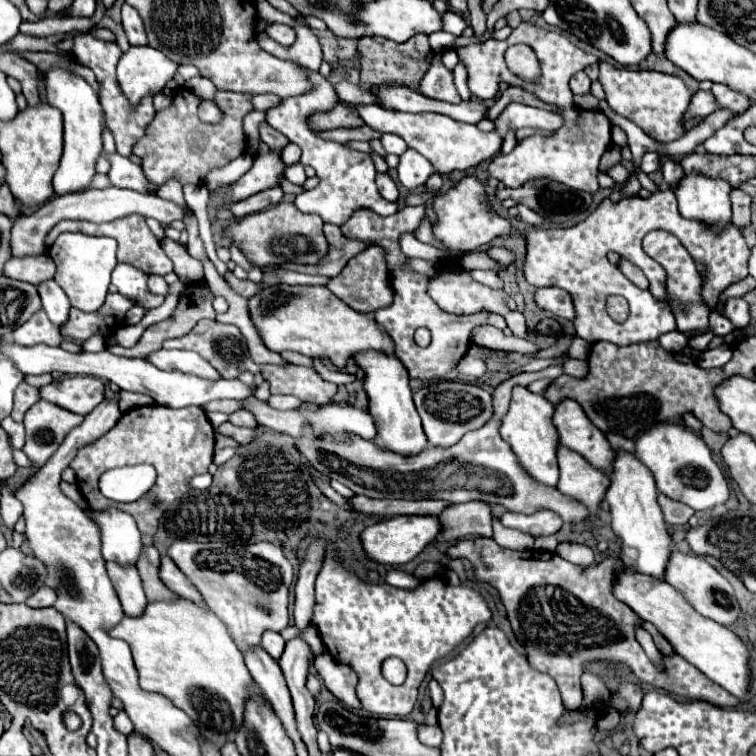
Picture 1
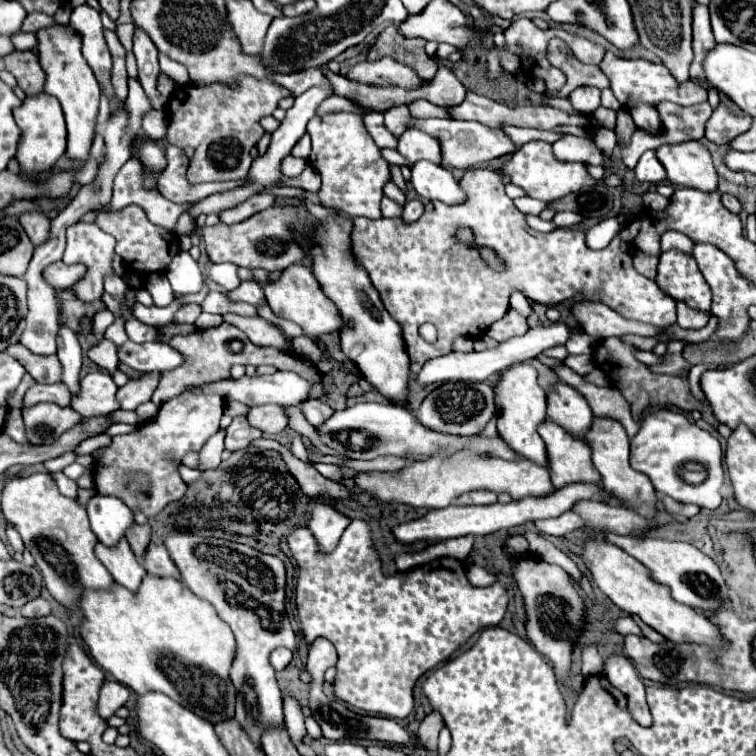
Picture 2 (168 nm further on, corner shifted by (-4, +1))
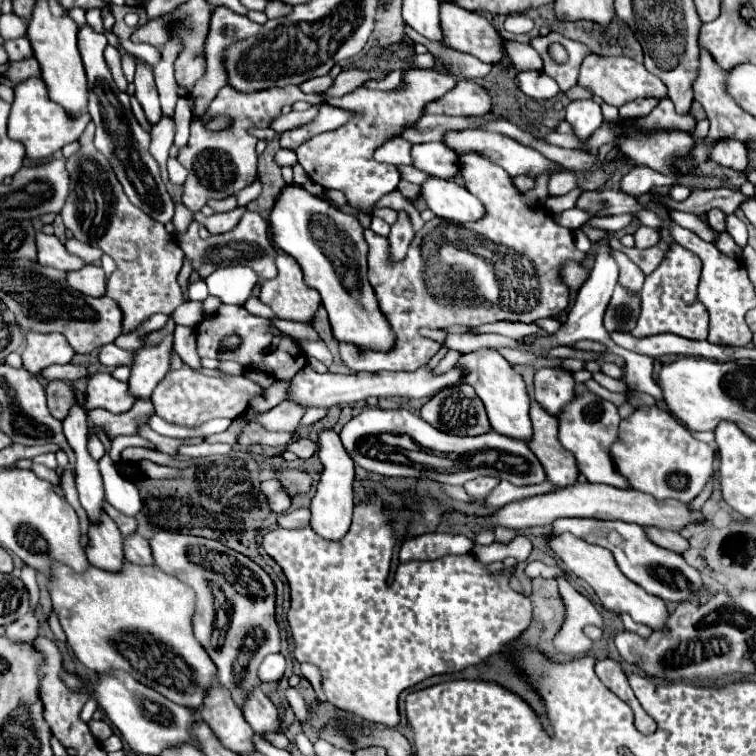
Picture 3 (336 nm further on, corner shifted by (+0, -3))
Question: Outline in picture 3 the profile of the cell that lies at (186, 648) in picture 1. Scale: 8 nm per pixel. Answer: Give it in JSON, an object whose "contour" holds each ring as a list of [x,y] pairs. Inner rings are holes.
{"contour":[[[124,561],[118,573],[110,573],[94,565],[88,565],[84,573],[76,573],[64,563],[54,563],[52,569],[52,607],[66,633],[68,645],[72,647],[80,663],[84,663],[94,673],[106,671],[106,667],[130,671],[134,679],[158,691],[160,695],[166,695],[166,699],[190,709],[202,707],[206,687],[210,685],[212,675],[216,675],[216,667],[206,651],[202,651],[202,645],[194,639],[192,633],[194,591],[190,591],[190,587],[186,587],[172,575],[166,575],[156,565],[136,565],[130,561]]]}

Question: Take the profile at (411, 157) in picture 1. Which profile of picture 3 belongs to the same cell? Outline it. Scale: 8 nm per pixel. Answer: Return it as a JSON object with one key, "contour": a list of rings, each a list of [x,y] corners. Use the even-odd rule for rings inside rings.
{"contour":[[[430,177],[422,185],[422,197],[428,207],[442,219],[454,223],[478,221],[484,217],[484,205],[466,187],[454,183],[452,179]]]}

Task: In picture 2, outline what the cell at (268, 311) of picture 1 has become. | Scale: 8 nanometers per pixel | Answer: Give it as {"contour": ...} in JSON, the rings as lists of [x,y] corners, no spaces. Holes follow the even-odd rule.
{"contour":[[[298,263],[298,265],[290,265],[288,269],[284,269],[280,279],[276,279],[274,283],[264,285],[264,297],[270,305],[270,309],[274,311],[274,315],[300,325],[302,331],[304,331],[304,337],[320,339],[324,335],[340,333],[346,325],[352,327],[352,323],[346,323],[342,319],[342,315],[338,313],[336,305],[324,295],[320,283],[312,275],[310,267],[306,267],[306,265]]]}

